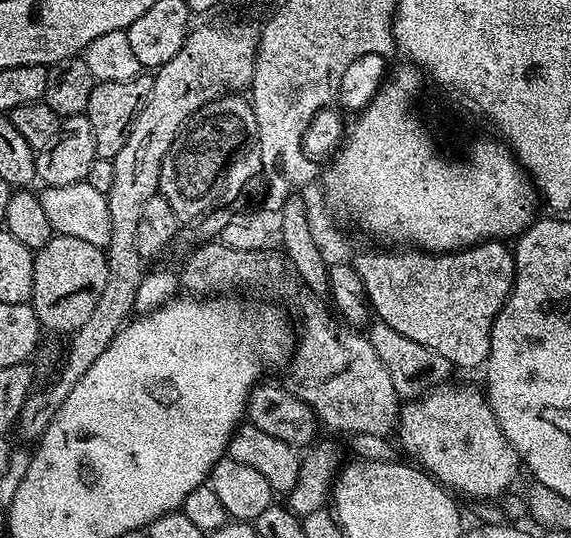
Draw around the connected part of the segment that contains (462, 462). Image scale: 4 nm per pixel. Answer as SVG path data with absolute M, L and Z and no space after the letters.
M444 382L442 384L436 384L430 392L425 392L421 396L417 396L408 399L406 403L400 407L399 419L397 421L397 444L404 453L407 452L412 461L418 467L422 468L424 472L429 476L435 477L444 488L450 490L452 493L458 494L460 497L468 496L471 500L491 500L496 496L496 498L502 497L504 493L508 491L507 488L515 480L515 475L521 472L521 461L519 456L513 450L513 446L509 442L509 438L505 438L505 434L501 430L501 426L497 422L497 418L493 414L493 410L489 406L484 389L482 387L474 388L471 384L455 384L456 382Z

